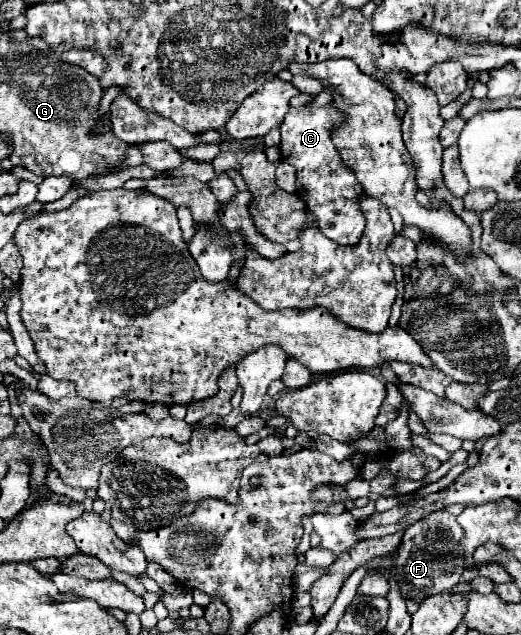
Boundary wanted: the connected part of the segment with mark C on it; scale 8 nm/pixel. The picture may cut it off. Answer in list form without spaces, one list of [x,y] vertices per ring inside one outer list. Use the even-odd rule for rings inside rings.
[[[298,106],[290,108],[280,126],[280,152],[282,160],[296,168],[296,194],[304,200],[306,208],[316,214],[320,232],[334,242],[348,246],[356,244],[366,228],[366,218],[360,208],[362,188],[340,158],[338,148],[332,144],[332,132],[344,122],[346,114],[336,106]]]

